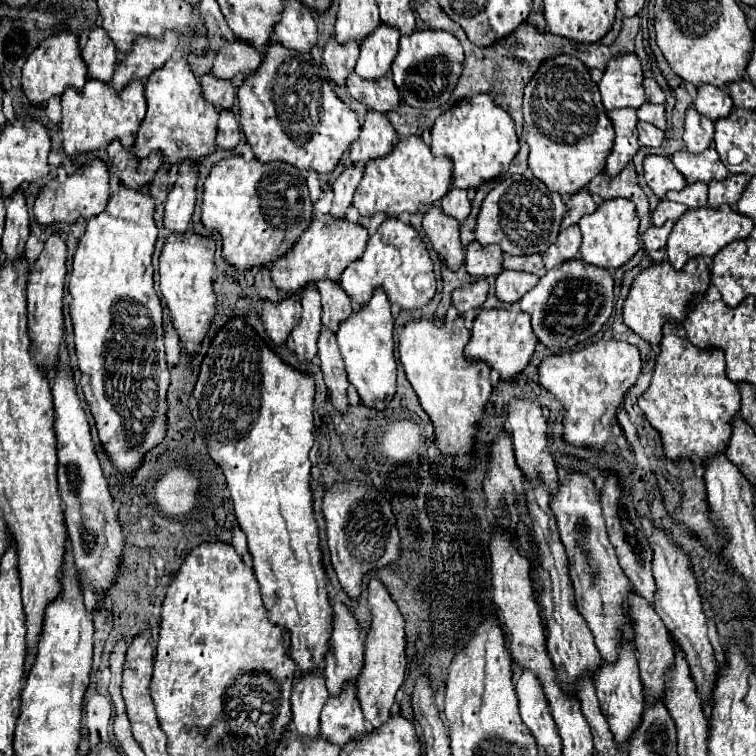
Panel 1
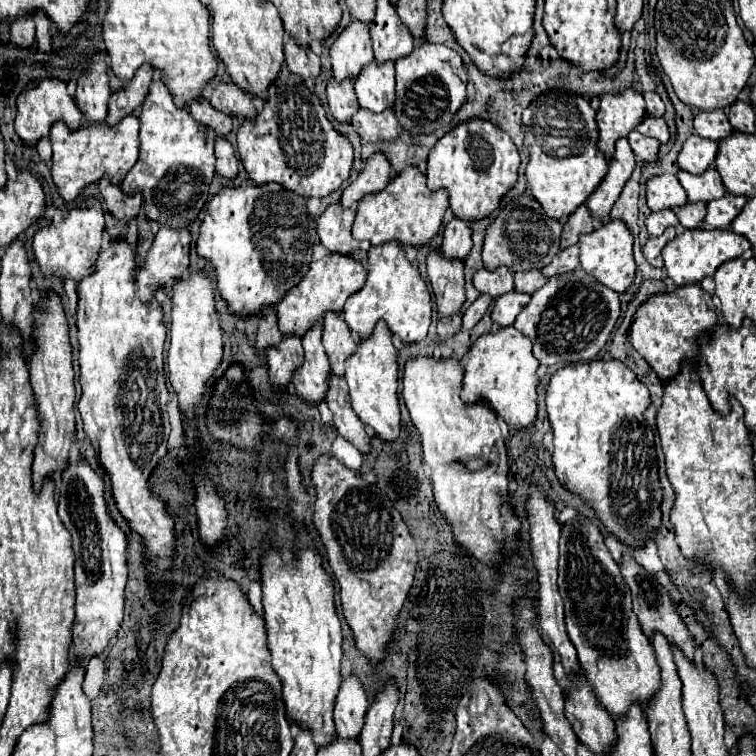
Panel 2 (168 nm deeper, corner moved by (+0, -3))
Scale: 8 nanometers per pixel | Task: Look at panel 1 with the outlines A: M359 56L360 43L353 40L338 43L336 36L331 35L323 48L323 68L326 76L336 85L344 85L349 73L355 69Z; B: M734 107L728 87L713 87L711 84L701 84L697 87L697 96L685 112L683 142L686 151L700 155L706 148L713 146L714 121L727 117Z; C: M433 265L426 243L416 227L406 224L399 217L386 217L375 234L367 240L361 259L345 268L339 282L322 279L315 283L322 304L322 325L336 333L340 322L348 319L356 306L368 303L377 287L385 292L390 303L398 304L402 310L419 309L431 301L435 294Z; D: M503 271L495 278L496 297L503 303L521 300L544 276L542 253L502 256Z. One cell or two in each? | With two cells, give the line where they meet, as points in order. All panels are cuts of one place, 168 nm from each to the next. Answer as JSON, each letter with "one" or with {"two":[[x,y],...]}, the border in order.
{"A":"one","B":{"two":[[693,102],[693,105],[700,114],[704,114],[714,120]]},"C":{"two":[[339,282],[340,287],[355,306]]},"D":{"two":[[503,269],[521,269],[530,271],[539,277]]}}

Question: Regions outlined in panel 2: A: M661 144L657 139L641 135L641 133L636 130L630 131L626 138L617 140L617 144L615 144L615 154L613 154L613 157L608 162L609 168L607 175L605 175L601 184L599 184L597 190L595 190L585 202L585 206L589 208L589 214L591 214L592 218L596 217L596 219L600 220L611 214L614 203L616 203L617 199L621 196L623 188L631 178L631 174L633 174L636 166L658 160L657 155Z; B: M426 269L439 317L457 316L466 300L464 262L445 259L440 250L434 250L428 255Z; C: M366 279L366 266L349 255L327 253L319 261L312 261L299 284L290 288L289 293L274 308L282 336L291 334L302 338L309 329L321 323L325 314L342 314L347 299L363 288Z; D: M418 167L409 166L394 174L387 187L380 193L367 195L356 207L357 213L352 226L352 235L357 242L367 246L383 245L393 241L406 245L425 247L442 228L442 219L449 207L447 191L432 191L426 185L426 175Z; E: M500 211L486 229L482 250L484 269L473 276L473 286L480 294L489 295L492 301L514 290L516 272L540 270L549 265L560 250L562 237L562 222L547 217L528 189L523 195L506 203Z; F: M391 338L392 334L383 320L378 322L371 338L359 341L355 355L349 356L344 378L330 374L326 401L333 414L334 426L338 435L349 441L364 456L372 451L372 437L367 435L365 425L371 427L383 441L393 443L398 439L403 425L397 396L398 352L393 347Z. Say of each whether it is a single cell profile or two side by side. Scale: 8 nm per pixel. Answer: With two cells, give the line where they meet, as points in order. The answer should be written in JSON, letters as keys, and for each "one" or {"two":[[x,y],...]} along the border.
{"A":{"two":[[626,137],[632,151],[637,164]]},"B":"one","C":"one","D":"one","E":{"two":[[484,268],[492,271],[498,266],[505,266],[513,274]]},"F":{"two":[[344,378],[347,383],[352,410],[365,424]]}}

